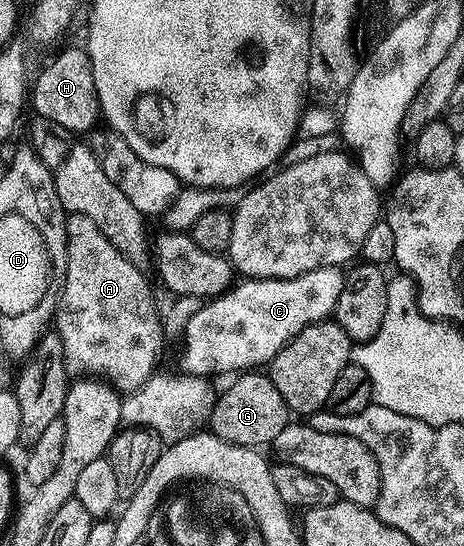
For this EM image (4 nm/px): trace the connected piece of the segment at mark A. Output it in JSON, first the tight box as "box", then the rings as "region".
{"box":[53,213,163,394],"region":[[[70,213],[67,217],[67,269],[65,270],[65,278],[63,279],[63,290],[59,297],[59,306],[57,315],[53,320],[54,331],[59,333],[63,349],[65,350],[65,362],[67,363],[68,373],[78,375],[83,378],[98,378],[100,381],[106,381],[112,388],[120,393],[128,394],[138,390],[142,384],[146,383],[152,375],[157,371],[155,363],[159,360],[159,351],[163,348],[163,324],[159,321],[159,312],[155,309],[155,296],[151,293],[151,288],[147,285],[147,280],[143,277],[144,269],[133,261],[127,260],[117,250],[117,246],[113,246],[113,242],[109,242],[109,238],[105,238],[105,234],[101,234],[101,230],[97,226],[97,222],[93,222],[93,218],[89,218],[86,214]]]}

